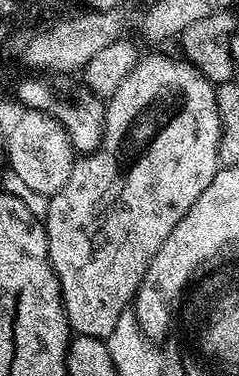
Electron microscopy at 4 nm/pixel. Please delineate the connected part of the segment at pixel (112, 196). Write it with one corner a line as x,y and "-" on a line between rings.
153,53
150,57
142,56
137,62
137,66
119,83
119,87
108,98
105,107
105,134
101,140
101,148
94,153
87,153
78,156
73,162
71,179
59,187
59,191
49,198
49,210
43,214
43,224
47,235
47,247
49,248
49,258
51,267
59,279
61,288
61,299
65,314
69,320
69,328
79,337
100,337
108,339
115,331
115,323
119,323
119,315
123,315
130,308
131,302
137,295
137,288
159,247
163,247
167,235
175,231
175,223
191,211
191,203
207,191
211,179
215,179
218,168
221,165
220,159
220,139
222,133
222,123
219,107
216,103
216,88
214,82
202,77
200,71
192,65
190,61
168,57
165,53

